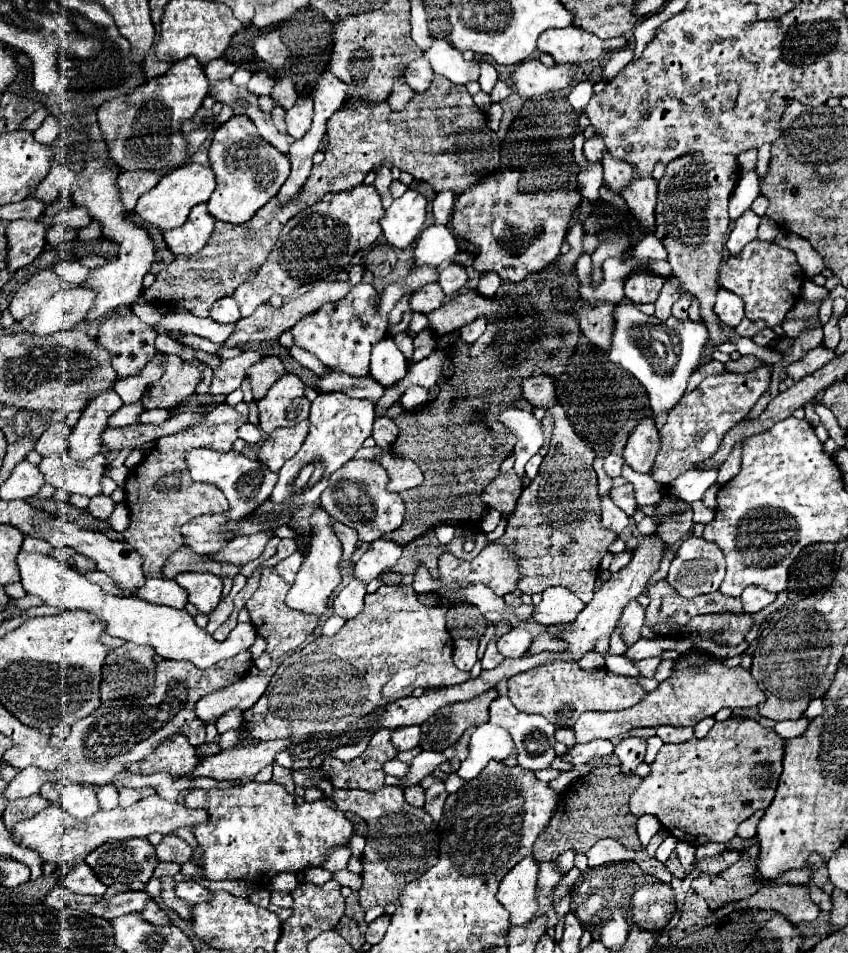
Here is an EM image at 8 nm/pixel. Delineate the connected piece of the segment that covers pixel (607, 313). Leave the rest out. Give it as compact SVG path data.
M579 300L575 304L575 310L579 310L581 334L603 354L607 354L611 348L611 338L615 330L615 318L613 318L615 306L605 302L605 304L599 304L597 308L591 308L583 300Z

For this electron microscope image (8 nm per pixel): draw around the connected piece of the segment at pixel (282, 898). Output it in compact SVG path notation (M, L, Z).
M271 892L271 904L281 906L281 908L291 908L293 898L289 892Z

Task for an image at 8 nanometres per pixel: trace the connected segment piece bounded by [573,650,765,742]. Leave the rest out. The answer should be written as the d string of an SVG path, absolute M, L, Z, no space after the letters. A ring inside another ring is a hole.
M689 650L681 654L675 662L675 668L667 680L663 680L655 690L647 692L643 700L627 710L619 712L583 712L575 726L575 738L577 742L589 742L593 738L615 738L621 734L627 734L631 728L641 726L695 726L699 720L707 716L715 716L723 706L729 708L745 708L745 706L757 706L765 700L765 694L759 690L755 678L747 668L727 668L723 660L713 658L705 652Z

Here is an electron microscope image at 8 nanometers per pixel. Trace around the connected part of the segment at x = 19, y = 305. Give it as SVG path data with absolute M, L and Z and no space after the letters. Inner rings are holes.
M53 266L41 270L39 274L35 274L31 280L27 280L15 294L15 298L9 304L9 310L13 314L15 320L21 320L29 314L35 314L39 310L39 306L53 296L55 292L59 292L61 288L71 288L73 284L65 282Z

